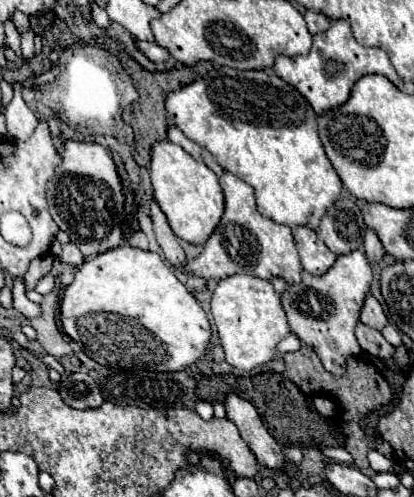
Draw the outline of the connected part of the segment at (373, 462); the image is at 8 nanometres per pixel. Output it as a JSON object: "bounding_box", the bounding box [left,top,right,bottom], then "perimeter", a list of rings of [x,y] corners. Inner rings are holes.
{"bounding_box":[368,451,394,473],"perimeter":[[[370,451],[370,453],[368,453],[368,461],[370,461],[370,467],[372,467],[374,471],[378,471],[378,473],[392,471],[392,467],[394,467],[394,461],[386,459],[386,457],[380,455],[378,451]]]}

